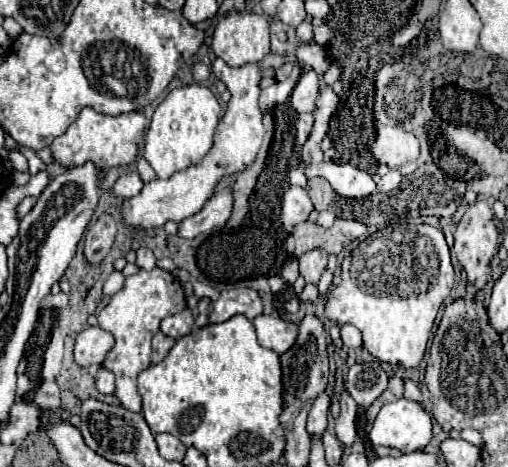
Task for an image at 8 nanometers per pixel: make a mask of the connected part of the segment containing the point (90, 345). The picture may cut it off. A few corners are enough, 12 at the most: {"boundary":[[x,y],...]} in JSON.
{"boundary":[[101,327],[77,335],[75,361],[101,365],[113,347],[113,335]]}

